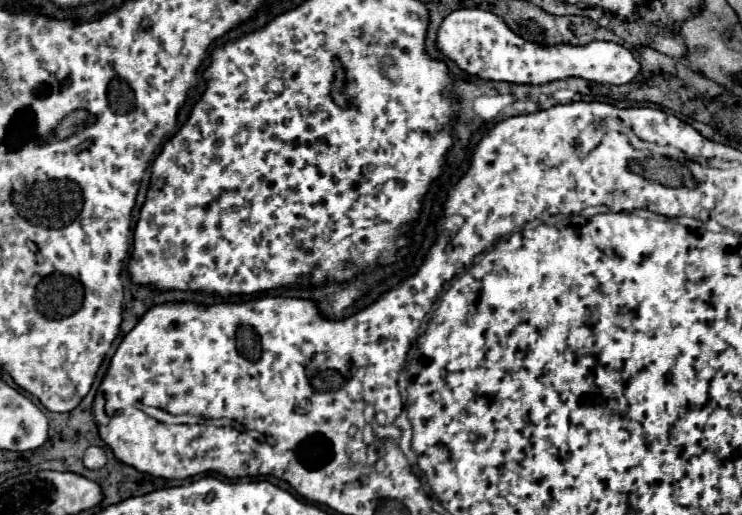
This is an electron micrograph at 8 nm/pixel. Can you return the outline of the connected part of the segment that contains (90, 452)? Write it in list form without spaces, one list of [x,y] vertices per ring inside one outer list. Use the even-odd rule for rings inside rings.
[[[90,446],[84,454],[84,466],[90,470],[100,470],[106,464],[106,454],[100,446]]]

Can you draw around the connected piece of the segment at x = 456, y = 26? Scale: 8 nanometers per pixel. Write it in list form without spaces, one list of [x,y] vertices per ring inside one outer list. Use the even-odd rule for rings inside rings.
[[[462,8],[448,14],[436,36],[436,48],[468,74],[484,80],[514,82],[514,84],[548,84],[562,78],[584,78],[598,84],[628,84],[640,70],[636,58],[620,44],[590,42],[586,46],[548,46],[542,48],[514,34],[502,18],[478,8]]]

